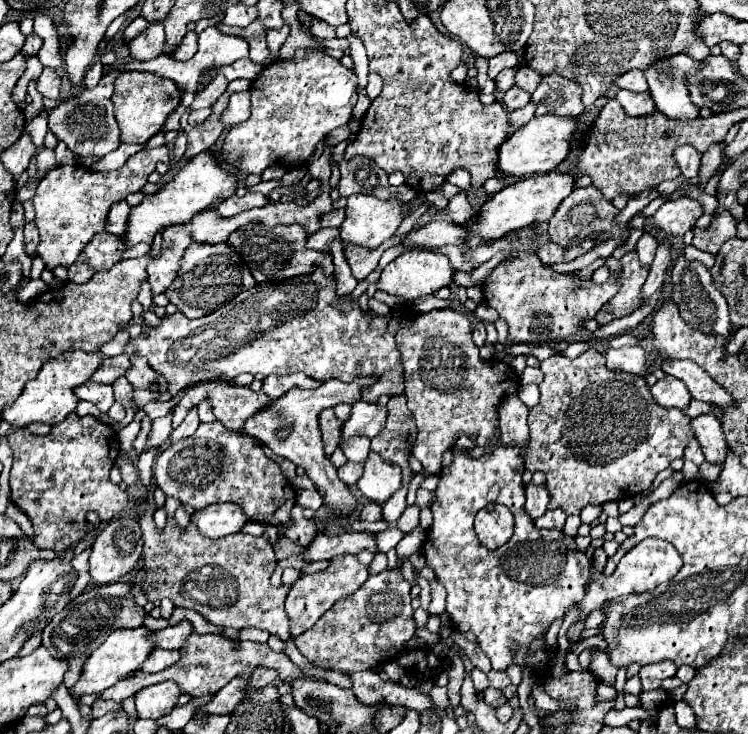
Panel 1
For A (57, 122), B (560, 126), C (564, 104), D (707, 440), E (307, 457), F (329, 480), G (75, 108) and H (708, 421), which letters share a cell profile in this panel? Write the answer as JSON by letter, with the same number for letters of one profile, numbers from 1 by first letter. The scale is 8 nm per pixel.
{"A":1,"B":2,"C":3,"D":4,"E":5,"F":5,"G":1,"H":4}

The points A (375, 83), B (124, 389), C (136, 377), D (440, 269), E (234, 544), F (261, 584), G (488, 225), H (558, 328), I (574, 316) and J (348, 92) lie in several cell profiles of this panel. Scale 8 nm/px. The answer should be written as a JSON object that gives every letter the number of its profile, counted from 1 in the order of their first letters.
{"A":1,"B":2,"C":3,"D":4,"E":5,"F":5,"G":6,"H":7,"I":7,"J":8}

